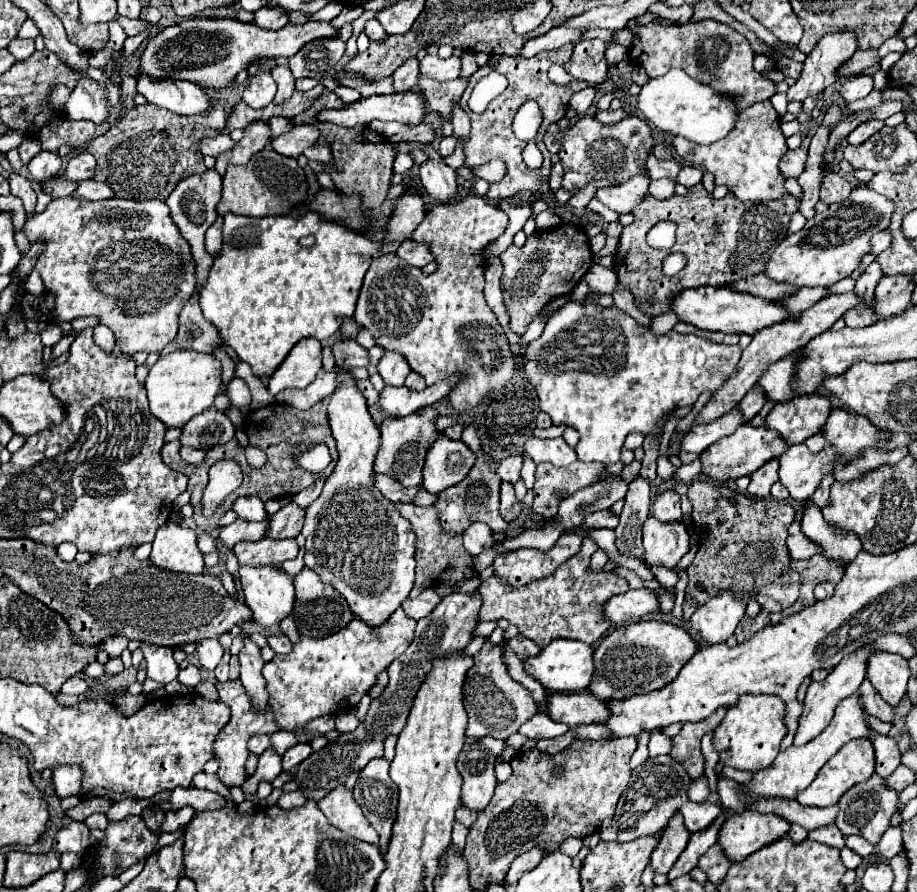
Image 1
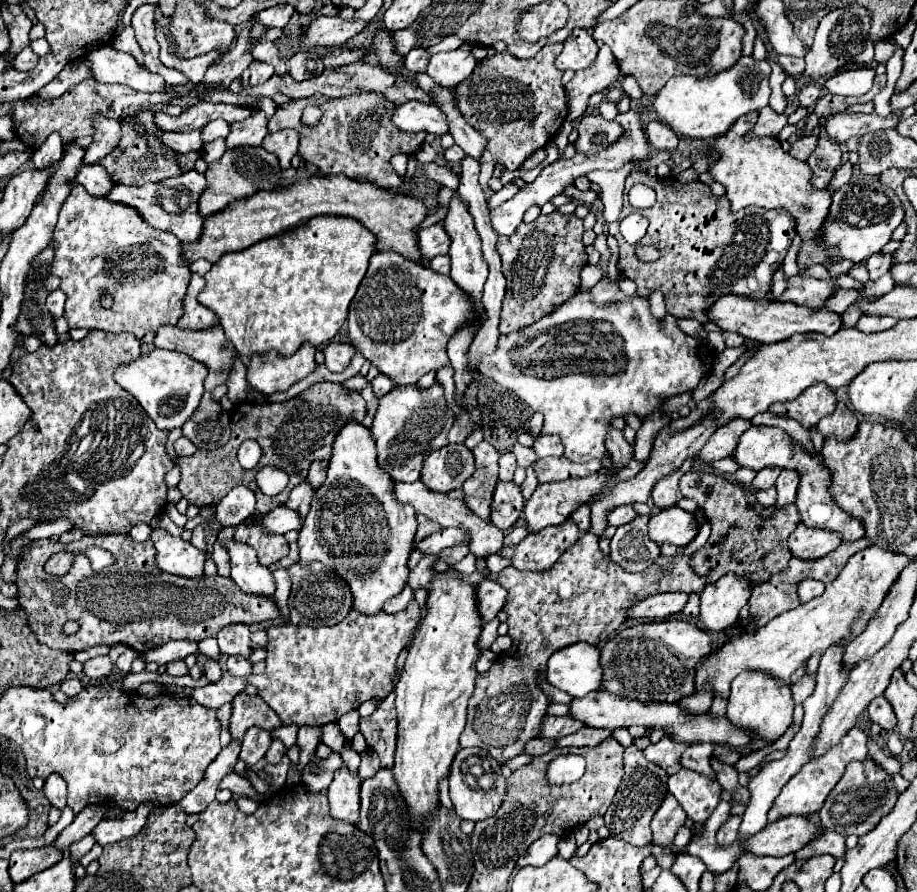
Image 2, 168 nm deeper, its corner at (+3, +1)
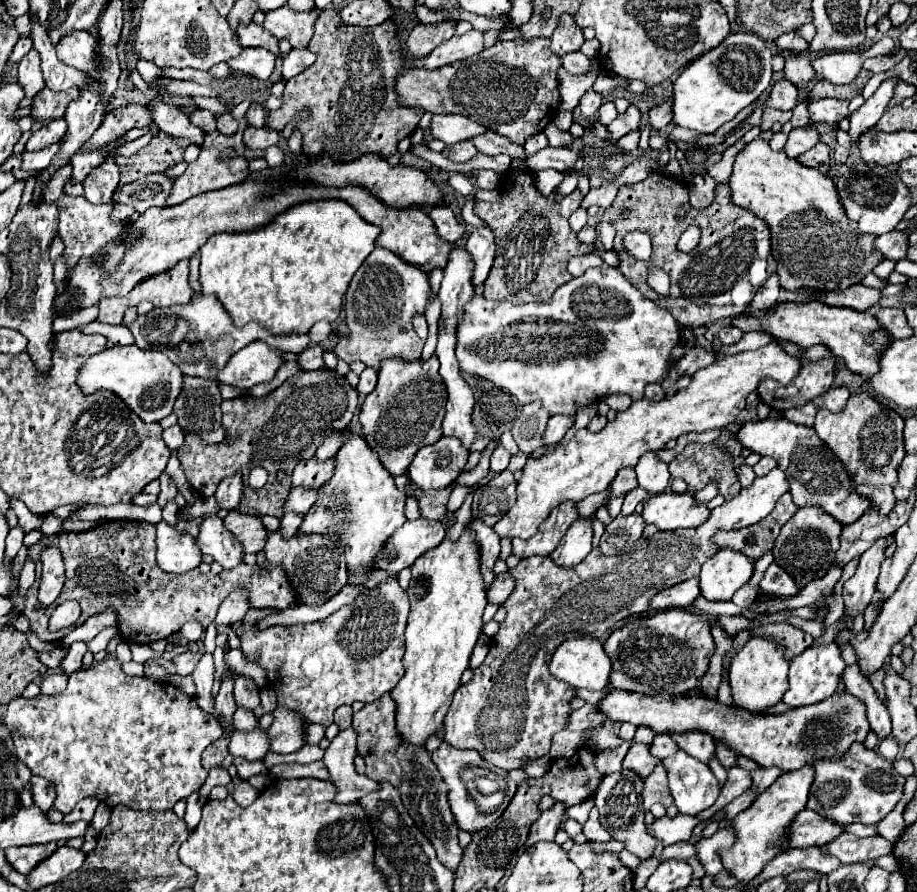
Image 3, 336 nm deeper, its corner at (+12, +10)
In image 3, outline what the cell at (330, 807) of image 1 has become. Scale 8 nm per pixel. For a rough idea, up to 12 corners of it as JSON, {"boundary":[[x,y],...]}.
{"boundary":[[341,730],[325,750],[337,802],[351,804],[379,788],[355,772],[357,736]]}

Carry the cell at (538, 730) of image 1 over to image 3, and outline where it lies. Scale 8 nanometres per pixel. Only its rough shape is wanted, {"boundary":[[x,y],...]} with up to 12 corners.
{"boundary":[[585,704],[569,716],[569,730],[597,728],[603,710]]}

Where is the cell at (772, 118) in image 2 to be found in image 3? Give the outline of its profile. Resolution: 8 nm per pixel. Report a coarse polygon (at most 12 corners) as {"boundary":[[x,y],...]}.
{"boundary":[[743,140],[729,146],[723,158],[709,168],[717,182],[727,182],[733,172],[737,150],[745,146]]}

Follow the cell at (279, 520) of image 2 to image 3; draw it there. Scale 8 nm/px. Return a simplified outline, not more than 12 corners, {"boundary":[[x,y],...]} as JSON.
{"boundary":[[293,488],[285,512],[309,512],[319,488]]}

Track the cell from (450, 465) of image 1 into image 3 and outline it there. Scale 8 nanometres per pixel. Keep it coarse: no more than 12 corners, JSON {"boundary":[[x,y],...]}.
{"boundary":[[441,438],[415,454],[407,476],[441,490],[463,472],[469,452]]}

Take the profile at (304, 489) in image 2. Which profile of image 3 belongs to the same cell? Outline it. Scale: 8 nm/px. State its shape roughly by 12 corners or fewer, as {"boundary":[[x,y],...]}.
{"boundary":[[335,458],[303,460],[293,472],[293,486],[317,488],[335,470]]}

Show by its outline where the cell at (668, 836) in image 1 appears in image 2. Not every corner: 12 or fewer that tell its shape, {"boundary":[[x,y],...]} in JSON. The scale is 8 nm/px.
{"boundary":[[666,795],[652,819],[652,845],[670,849],[686,821],[680,803]]}

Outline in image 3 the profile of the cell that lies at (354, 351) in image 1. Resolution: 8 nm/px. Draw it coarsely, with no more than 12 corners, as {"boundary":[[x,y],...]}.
{"boundary":[[307,348],[297,356],[301,370],[323,368],[323,348]]}

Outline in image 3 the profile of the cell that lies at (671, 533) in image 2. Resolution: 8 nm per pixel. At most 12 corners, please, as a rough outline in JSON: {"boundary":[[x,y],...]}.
{"boundary":[[663,492],[645,502],[643,520],[659,530],[707,522],[693,492]]}

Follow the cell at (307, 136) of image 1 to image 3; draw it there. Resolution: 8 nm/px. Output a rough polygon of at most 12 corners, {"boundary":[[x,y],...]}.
{"boundary":[[263,126],[243,130],[243,144],[265,150],[279,142],[279,132]]}

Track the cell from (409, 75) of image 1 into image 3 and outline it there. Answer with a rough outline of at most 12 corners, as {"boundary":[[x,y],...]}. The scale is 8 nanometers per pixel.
{"boundary":[[453,20],[419,24],[409,34],[407,54],[425,58],[455,34]]}

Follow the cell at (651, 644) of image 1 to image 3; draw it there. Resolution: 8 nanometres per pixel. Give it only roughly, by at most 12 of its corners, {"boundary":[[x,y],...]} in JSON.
{"boundary":[[689,610],[635,618],[605,642],[611,686],[645,696],[695,688],[715,652]]}

